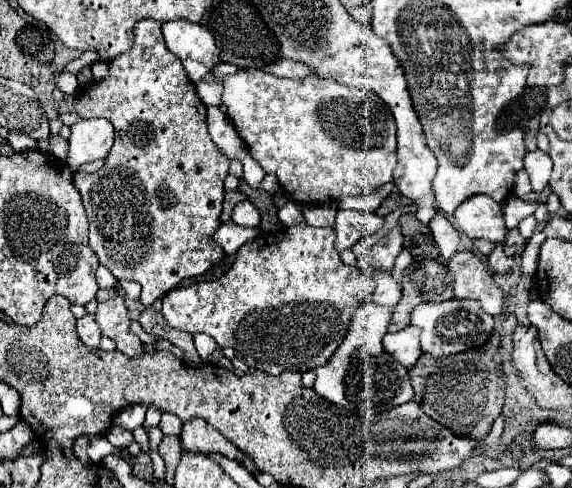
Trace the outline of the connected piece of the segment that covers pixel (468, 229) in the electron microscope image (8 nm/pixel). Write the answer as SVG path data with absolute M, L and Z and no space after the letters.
M476 194L466 198L454 212L458 228L468 238L484 238L490 242L506 242L508 230L502 220L502 208L490 196Z

